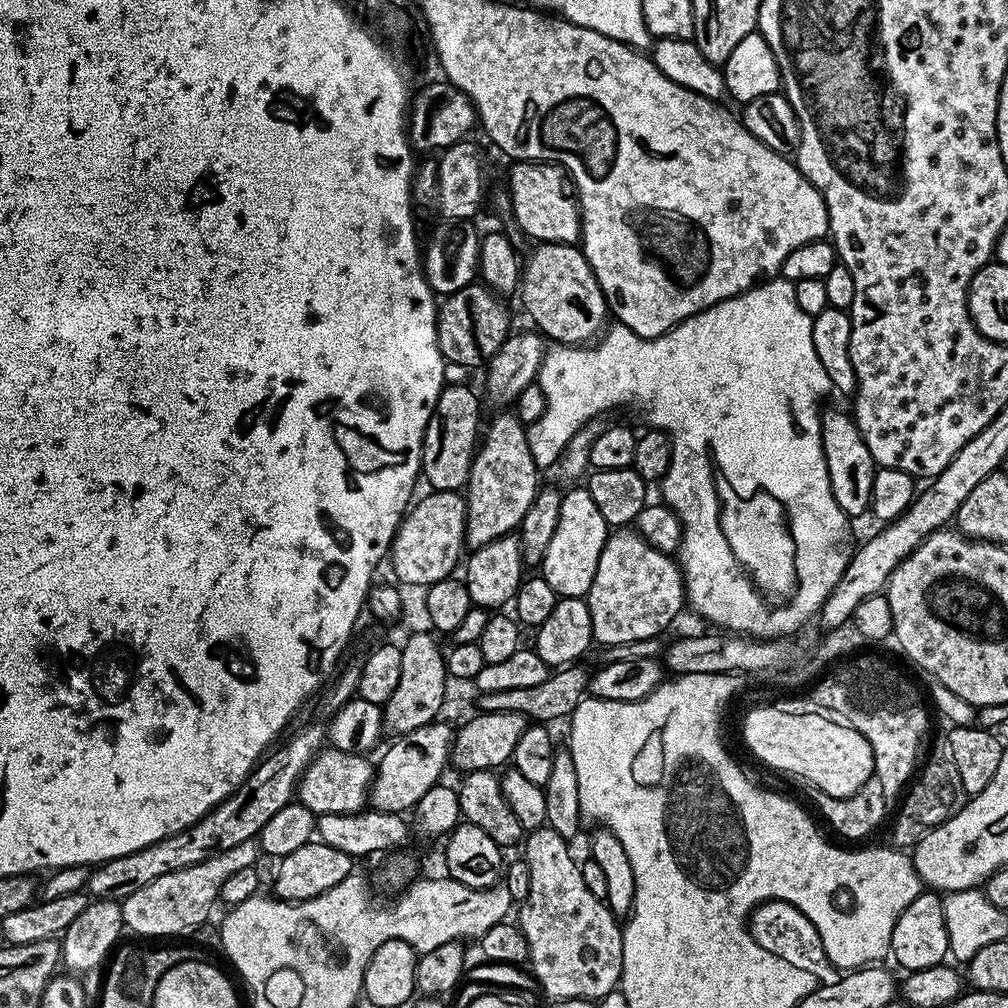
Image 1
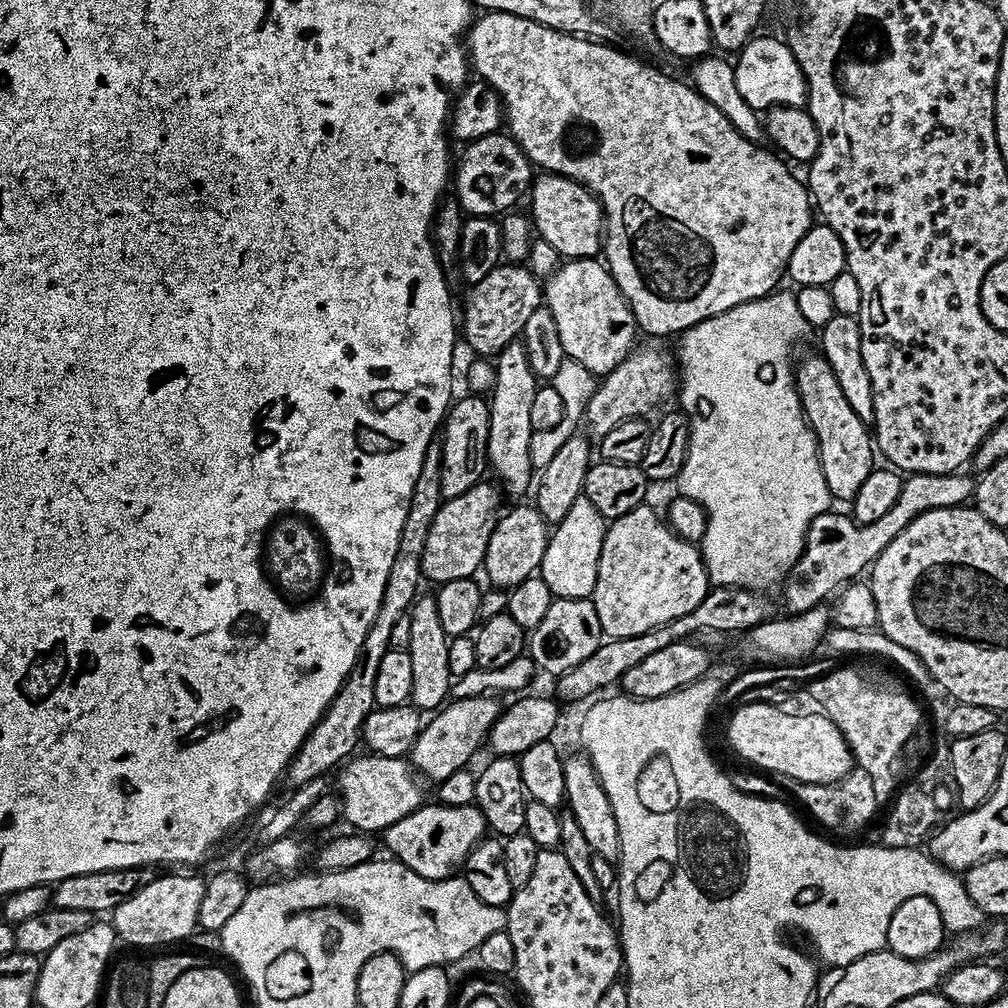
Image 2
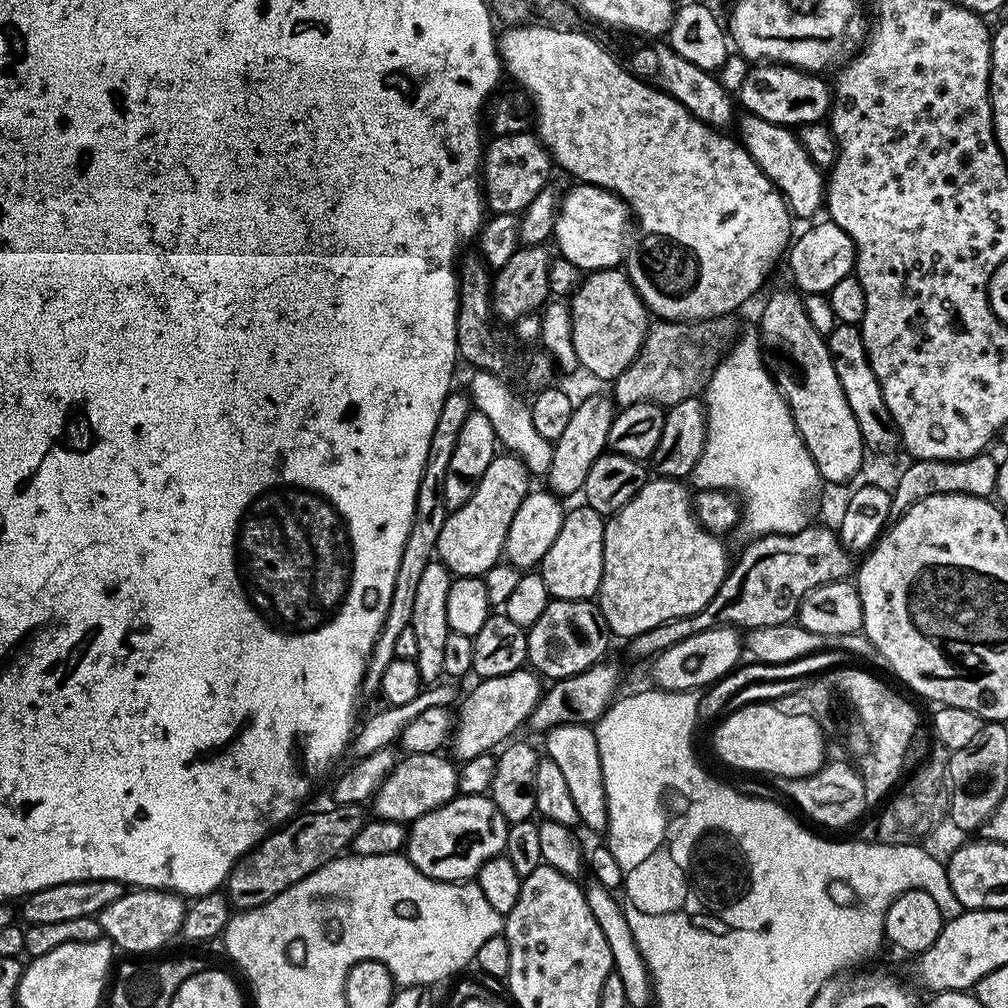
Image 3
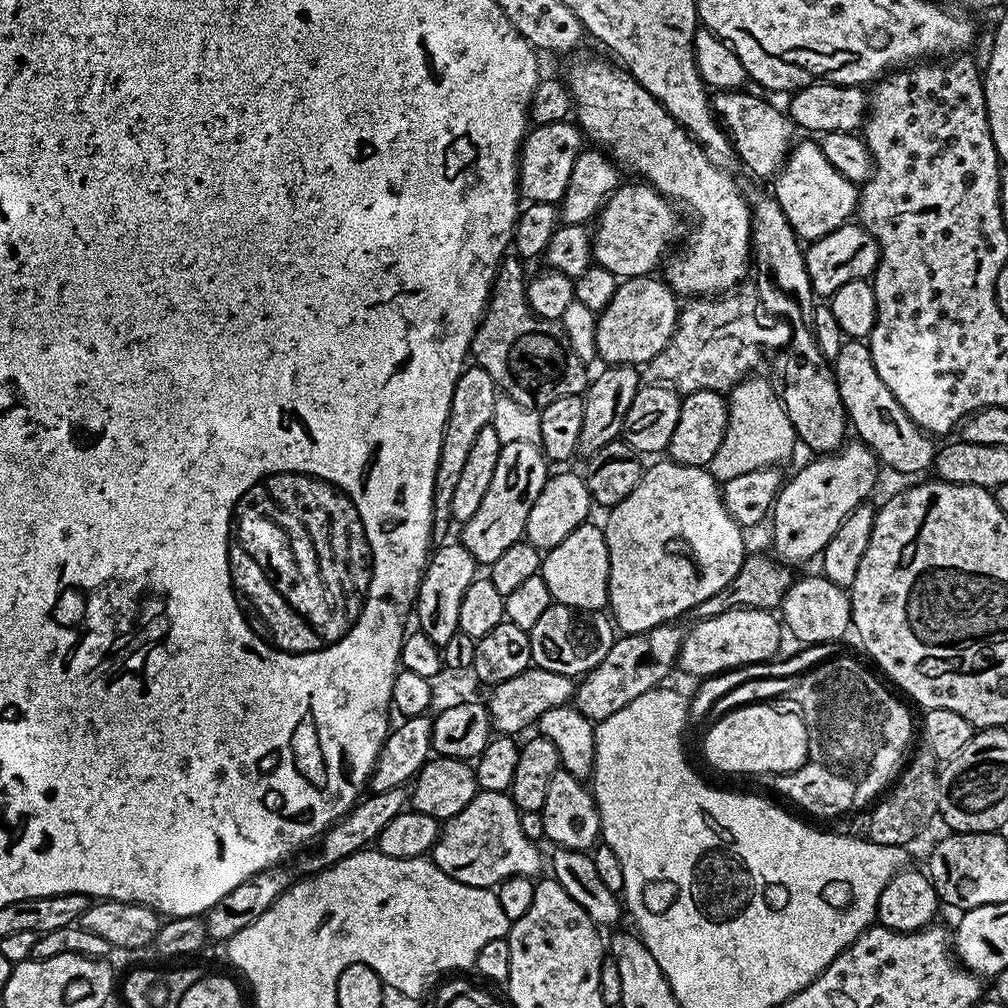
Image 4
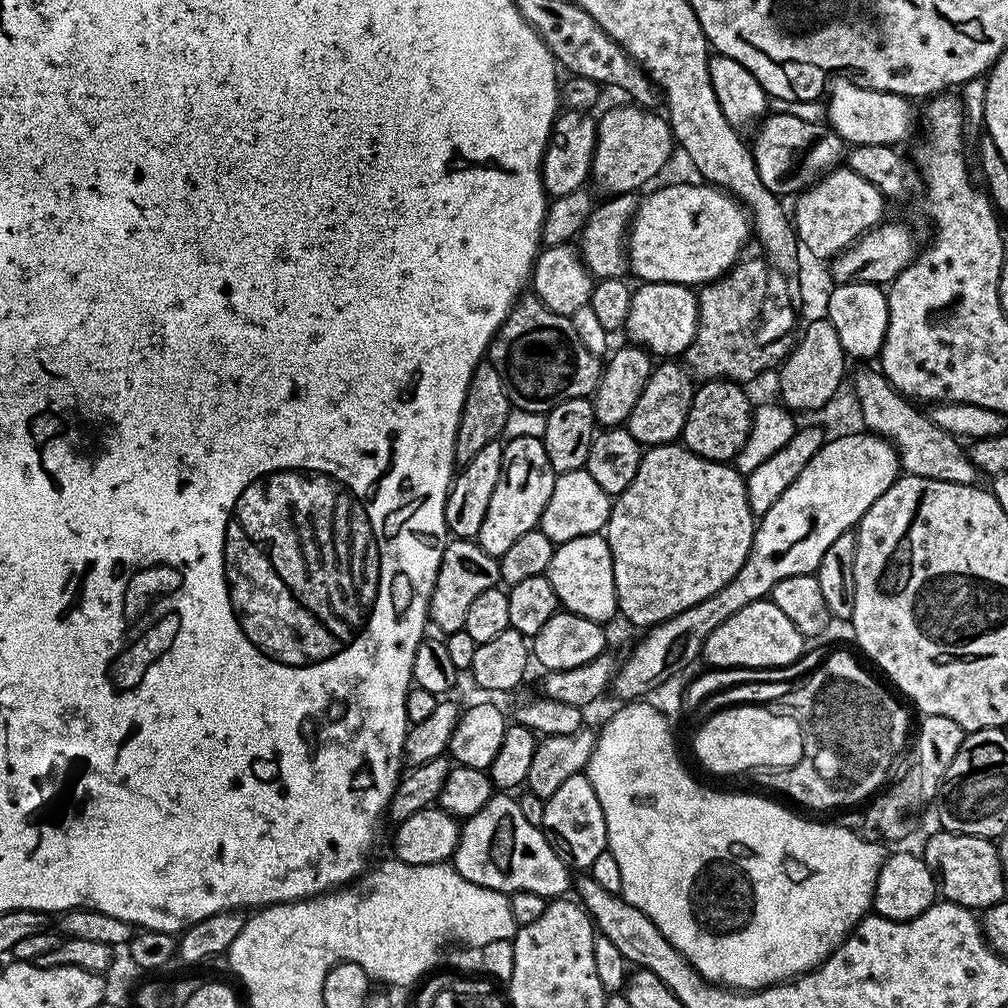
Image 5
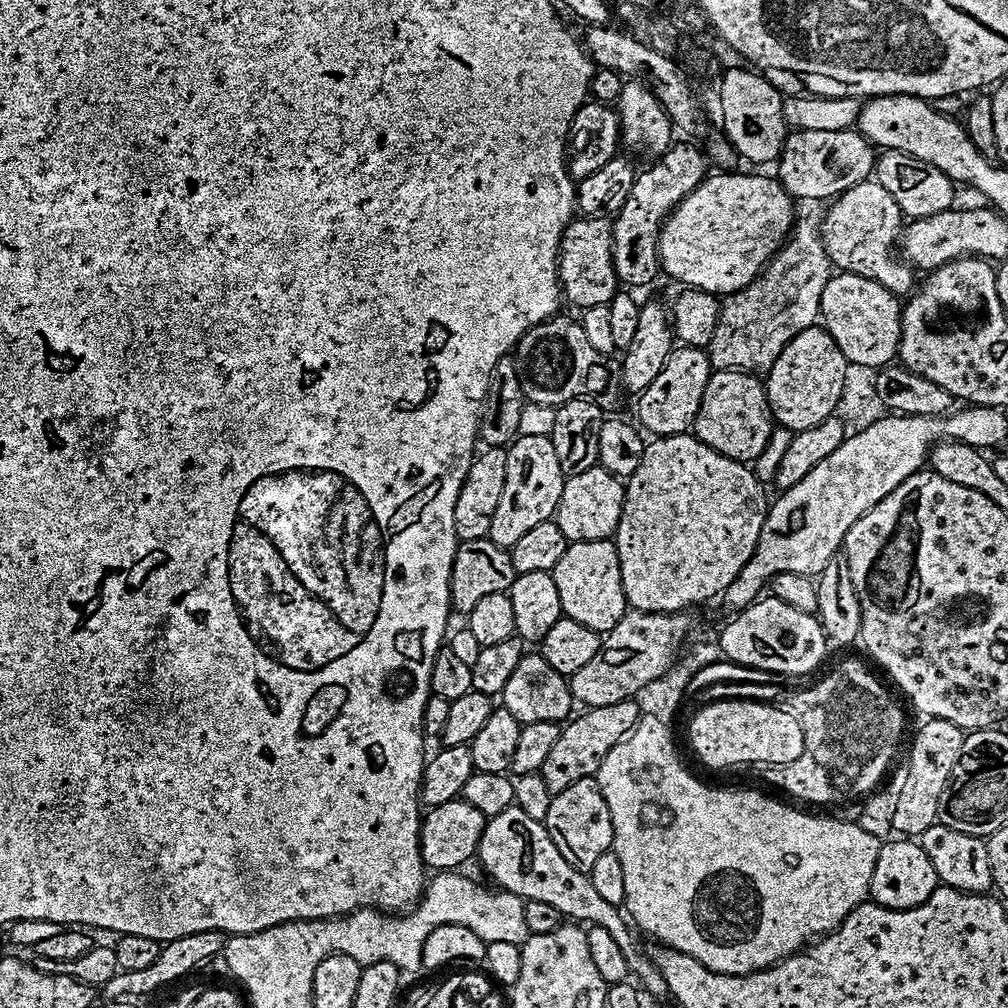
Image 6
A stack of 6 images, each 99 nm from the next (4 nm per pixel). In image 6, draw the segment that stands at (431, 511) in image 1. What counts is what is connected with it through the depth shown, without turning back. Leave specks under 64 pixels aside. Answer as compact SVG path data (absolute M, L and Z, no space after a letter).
M517 435L507 445L506 451L506 486L502 486L502 498L494 509L487 539L494 541L499 548L511 549L512 544L526 534L526 530L555 517L566 477L562 466L558 466L554 442L548 436Z

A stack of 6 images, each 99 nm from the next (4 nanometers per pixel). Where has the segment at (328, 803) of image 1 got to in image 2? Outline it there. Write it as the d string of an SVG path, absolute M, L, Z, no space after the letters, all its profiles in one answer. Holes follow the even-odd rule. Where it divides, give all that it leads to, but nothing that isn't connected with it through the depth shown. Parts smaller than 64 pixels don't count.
M356 754L339 769L342 816L353 824L353 829L364 834L380 834L399 819L425 803L421 781L407 759L399 756ZM345 767L345 768L344 768ZM344 768L344 769L343 769ZM417 780L417 781L416 781Z

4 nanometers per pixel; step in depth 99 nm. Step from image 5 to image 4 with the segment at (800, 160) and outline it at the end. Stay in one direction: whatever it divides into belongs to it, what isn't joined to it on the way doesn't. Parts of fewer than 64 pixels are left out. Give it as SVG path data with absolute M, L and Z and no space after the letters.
M717 91L711 97L710 107L716 113L716 119L722 125L723 131L728 133L738 160L741 160L754 175L772 178L781 167L782 154L787 153L793 143L794 125L781 109L780 113L774 105L767 104L762 97L748 91Z

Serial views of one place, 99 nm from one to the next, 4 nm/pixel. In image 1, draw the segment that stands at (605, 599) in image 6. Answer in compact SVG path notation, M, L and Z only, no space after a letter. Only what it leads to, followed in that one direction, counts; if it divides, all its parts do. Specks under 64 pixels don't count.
M569 487L561 495L558 527L554 529L554 538L550 538L542 565L542 574L557 597L587 597L594 582L594 570L598 570L598 558L602 558L602 546L606 546L609 535L610 526L606 518L602 518L594 498L590 498L587 487Z

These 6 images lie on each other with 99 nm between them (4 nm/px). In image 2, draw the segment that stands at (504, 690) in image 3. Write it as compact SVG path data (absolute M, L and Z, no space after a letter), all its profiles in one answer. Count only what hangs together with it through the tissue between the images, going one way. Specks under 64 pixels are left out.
M495 695L453 699L445 703L427 721L418 734L410 753L410 763L421 777L429 776L433 782L450 778L450 774L467 769L468 759L479 750L488 739L488 731L494 726L502 711Z

